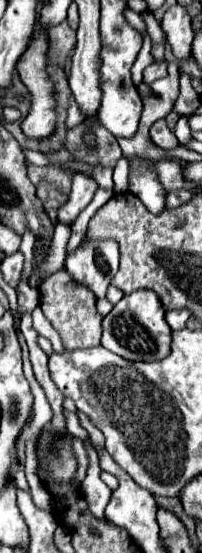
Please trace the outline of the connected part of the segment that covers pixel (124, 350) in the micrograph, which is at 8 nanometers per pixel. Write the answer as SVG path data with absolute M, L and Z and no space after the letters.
M150 289L132 291L124 295L114 309L102 321L102 347L110 349L112 353L130 359L130 361L158 361L170 353L170 335L172 329L164 319L164 307L158 295Z

